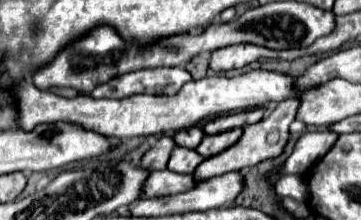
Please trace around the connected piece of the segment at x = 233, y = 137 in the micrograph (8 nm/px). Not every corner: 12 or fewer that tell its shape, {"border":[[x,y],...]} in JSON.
{"border":[[243,129],[205,135],[197,153],[217,155],[239,141]]}

